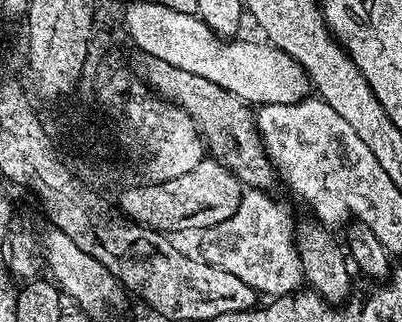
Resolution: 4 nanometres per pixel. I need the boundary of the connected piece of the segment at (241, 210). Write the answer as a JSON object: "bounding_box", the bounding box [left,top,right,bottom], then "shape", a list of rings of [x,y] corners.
{"bounding_box":[201,192,303,299],"shape":[[[242,192],[235,213],[204,234],[205,246],[201,253],[214,269],[231,271],[231,275],[243,279],[247,287],[264,296],[266,293],[266,298],[272,299],[298,292],[303,285],[303,274],[297,254],[295,220],[283,202],[265,193],[268,192]]]}

